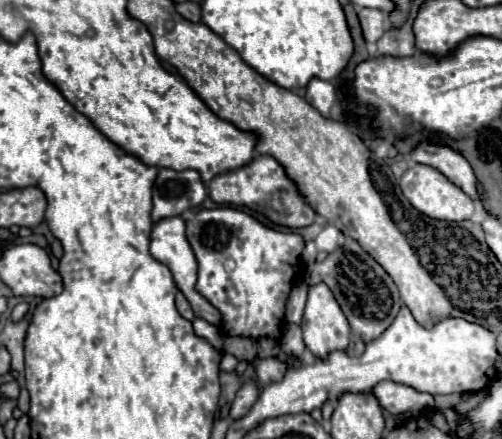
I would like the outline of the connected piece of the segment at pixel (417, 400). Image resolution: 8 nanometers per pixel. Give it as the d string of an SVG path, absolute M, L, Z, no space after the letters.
M384 381L378 383L372 393L380 401L384 409L388 409L392 415L400 415L410 411L412 415L420 415L424 411L430 411L434 407L434 397L428 393L420 393L408 385L396 383L396 381Z

